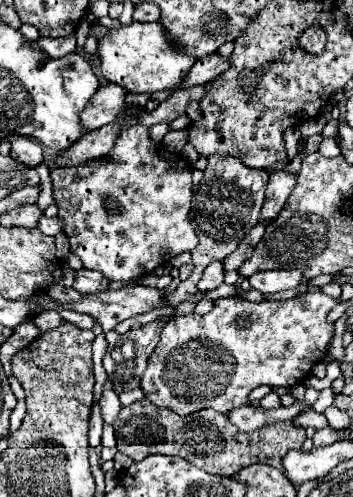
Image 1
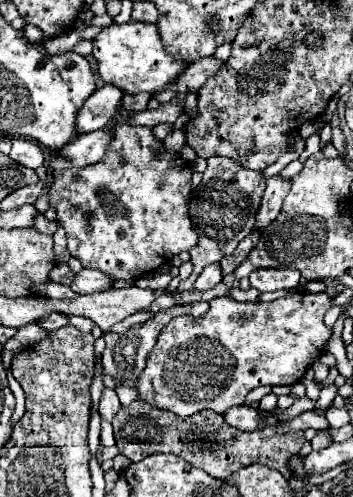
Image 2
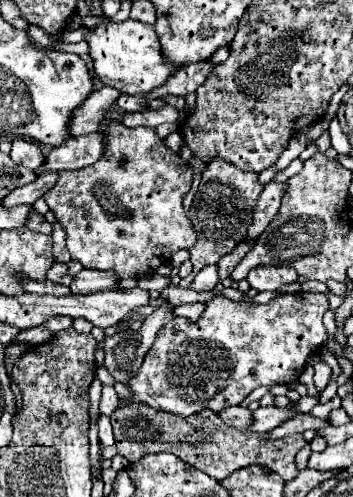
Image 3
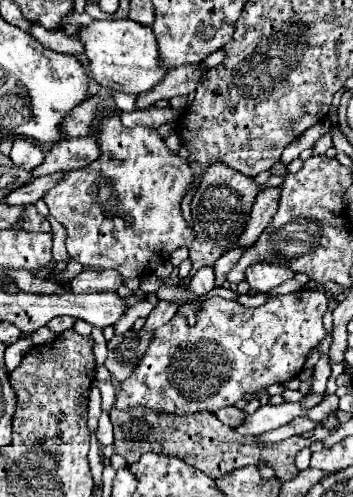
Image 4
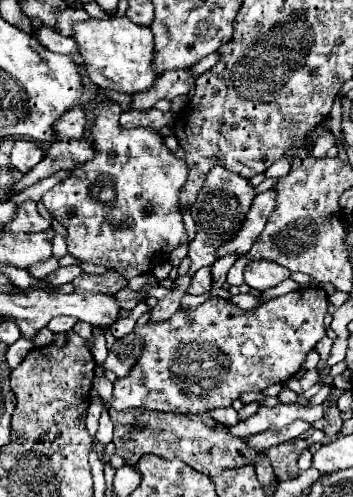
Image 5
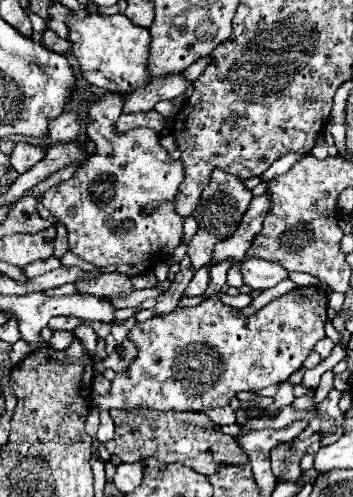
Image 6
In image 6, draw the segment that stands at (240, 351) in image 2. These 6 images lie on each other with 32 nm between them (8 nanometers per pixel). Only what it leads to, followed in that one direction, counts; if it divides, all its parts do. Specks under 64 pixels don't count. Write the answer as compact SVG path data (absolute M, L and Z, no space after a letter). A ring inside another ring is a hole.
M310 286L310 288L296 288L272 302L268 302L264 308L260 308L258 312L246 316L242 314L238 308L232 308L232 306L226 306L222 304L222 300L218 296L212 296L208 300L204 300L200 306L194 306L194 308L176 308L170 316L162 316L162 318L150 318L142 324L136 324L130 332L130 338L136 342L136 348L138 348L138 356L136 360L132 362L132 366L126 370L126 374L122 376L116 376L112 380L112 390L108 396L100 396L100 394L92 394L92 404L98 406L100 410L112 410L112 408L136 408L136 406L146 406L146 408L156 408L156 410L174 410L174 412L206 412L210 408L218 408L218 406L228 406L232 398L236 398L238 392L242 390L250 390L250 392L258 392L266 386L272 386L272 384L282 384L286 382L296 370L302 368L302 362L306 360L306 356L310 354L310 350L314 348L314 344L318 340L324 338L324 322L326 322L326 308L328 308L328 302L326 302L326 292L322 286Z

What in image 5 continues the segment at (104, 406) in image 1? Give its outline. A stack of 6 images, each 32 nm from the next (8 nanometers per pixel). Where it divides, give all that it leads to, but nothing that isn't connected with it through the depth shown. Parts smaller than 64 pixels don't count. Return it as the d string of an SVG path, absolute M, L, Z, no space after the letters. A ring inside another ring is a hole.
M95 377L93 386L98 391L101 398L109 401L112 398L113 384L105 377Z

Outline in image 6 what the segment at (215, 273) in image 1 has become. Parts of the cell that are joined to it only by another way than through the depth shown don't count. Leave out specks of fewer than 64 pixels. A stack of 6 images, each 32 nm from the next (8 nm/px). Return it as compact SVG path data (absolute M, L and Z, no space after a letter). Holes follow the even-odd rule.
M200 268L196 270L192 282L188 284L188 288L184 290L186 296L202 296L208 288L208 268Z

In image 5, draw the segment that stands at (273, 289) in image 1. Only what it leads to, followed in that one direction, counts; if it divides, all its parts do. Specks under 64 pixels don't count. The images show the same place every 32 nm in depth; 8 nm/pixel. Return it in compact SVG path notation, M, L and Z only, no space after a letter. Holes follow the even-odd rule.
M268 260L250 262L244 268L244 282L250 288L258 290L258 292L274 288L274 286L278 286L280 282L284 282L290 276L292 276L292 272L288 272L288 268L284 268L284 266L276 264L276 262L268 262Z

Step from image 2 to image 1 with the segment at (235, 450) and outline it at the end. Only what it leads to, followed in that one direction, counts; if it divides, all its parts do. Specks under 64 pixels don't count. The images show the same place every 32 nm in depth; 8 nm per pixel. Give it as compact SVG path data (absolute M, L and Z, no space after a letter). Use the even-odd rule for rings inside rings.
M138 400L124 406L114 422L118 450L132 460L142 460L150 454L172 454L186 458L192 466L206 470L208 474L234 476L242 468L252 464L268 464L282 470L282 456L292 448L302 448L306 438L302 428L296 428L292 420L276 420L250 434L240 432L224 414L216 410L198 410L190 416L178 416L170 408L160 408L150 400Z

